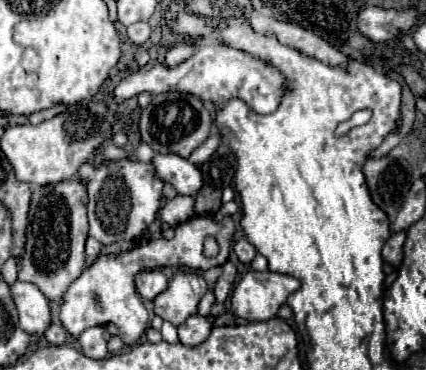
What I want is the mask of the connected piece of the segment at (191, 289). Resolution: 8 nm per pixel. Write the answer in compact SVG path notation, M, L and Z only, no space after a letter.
M196 271L176 273L168 281L168 287L154 297L154 313L164 321L172 323L174 327L178 327L190 315L196 313L198 301L206 291L208 285L202 273Z

